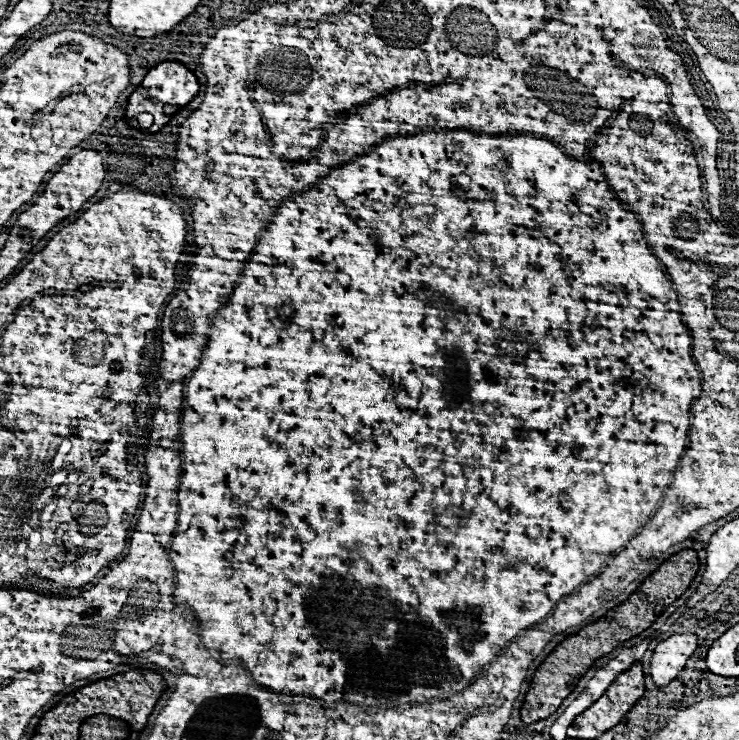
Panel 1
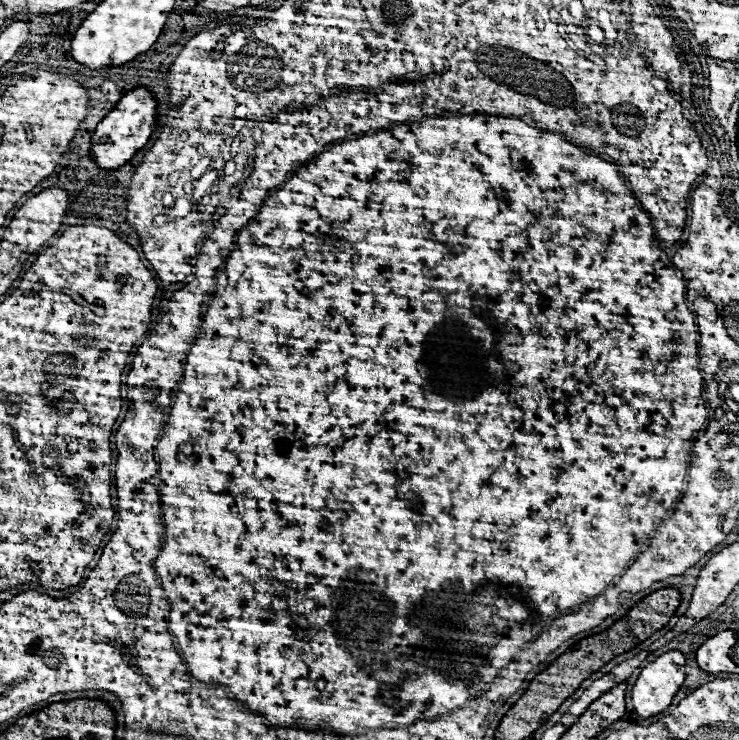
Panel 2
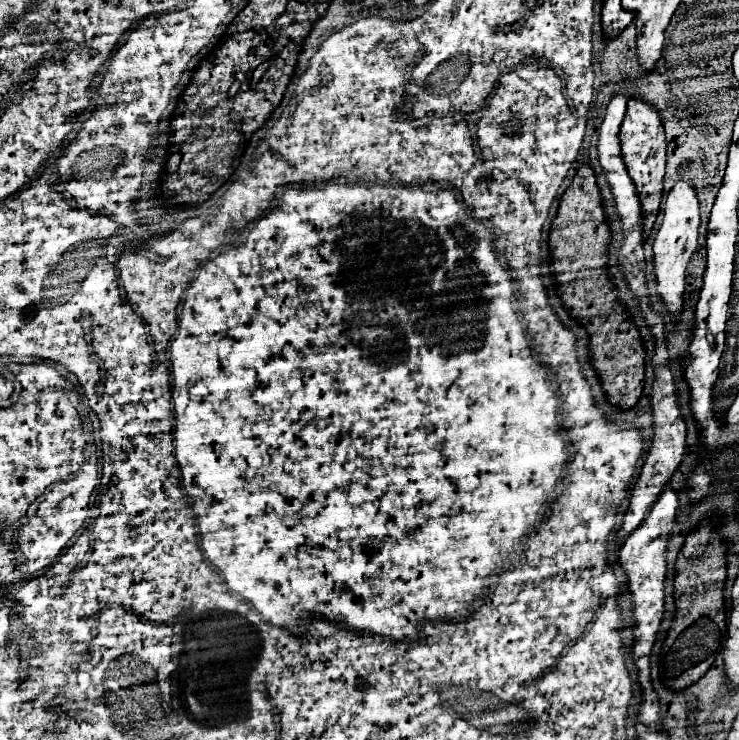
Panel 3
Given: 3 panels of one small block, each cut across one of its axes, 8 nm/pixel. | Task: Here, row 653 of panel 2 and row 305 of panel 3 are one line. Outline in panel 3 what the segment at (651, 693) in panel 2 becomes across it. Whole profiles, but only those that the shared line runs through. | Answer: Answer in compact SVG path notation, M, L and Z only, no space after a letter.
M678 180L672 190L666 196L666 210L664 210L664 222L658 230L658 236L654 240L654 272L658 280L658 296L662 296L668 312L674 316L672 322L678 320L678 314L682 312L682 294L684 294L684 272L688 268L688 262L692 254L698 248L698 230L700 230L700 202L696 196L694 186L688 180Z

